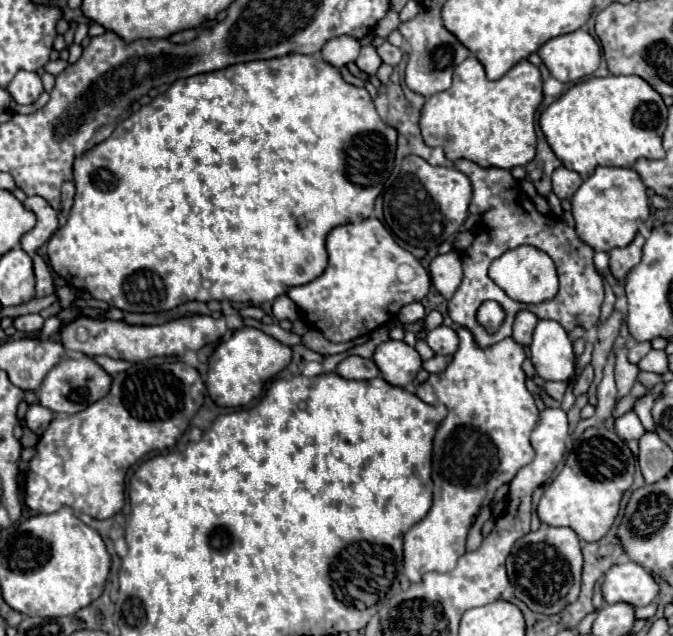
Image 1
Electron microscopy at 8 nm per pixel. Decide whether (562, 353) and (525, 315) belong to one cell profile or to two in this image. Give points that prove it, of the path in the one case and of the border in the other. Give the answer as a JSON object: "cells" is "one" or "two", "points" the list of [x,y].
{"cells":"two","points":[[527,349],[530,347],[530,344],[532,343],[533,333],[536,329],[539,319]]}

